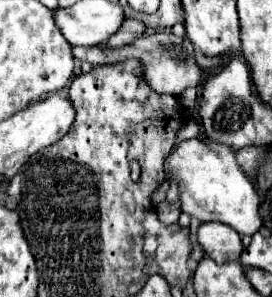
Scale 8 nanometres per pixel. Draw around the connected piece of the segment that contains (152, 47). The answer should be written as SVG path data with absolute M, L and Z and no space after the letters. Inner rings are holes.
M154 32L154 34L144 34L136 38L130 46L124 46L120 50L100 50L98 46L72 46L72 54L80 62L90 62L90 64L112 64L128 58L138 58L144 64L144 76L146 82L152 86L152 90L160 94L172 94L180 96L188 86L198 86L202 84L202 68L194 62L194 52L192 44L188 38L178 38L172 32Z

